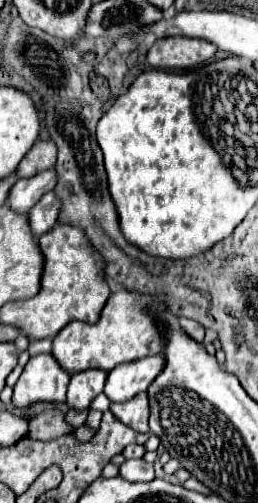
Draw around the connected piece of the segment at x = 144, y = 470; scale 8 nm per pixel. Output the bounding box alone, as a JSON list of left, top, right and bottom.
[118,459,154,481]

